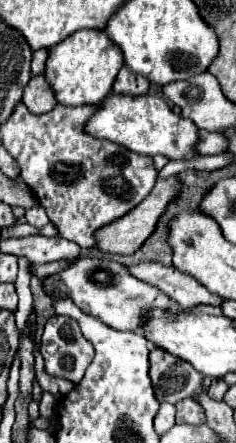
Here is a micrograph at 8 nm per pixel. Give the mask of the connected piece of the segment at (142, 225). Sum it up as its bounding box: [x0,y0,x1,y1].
[94,176,180,254]

